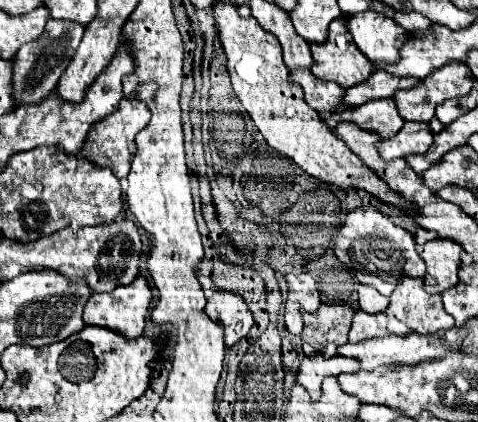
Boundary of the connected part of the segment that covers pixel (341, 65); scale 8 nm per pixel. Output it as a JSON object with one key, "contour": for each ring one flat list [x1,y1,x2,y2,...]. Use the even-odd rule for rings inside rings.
{"contour":[[340,20,332,22,332,32,328,36,326,42,322,44,310,44,310,52,312,52,312,66,310,72,320,78,322,82,336,82,342,88,350,88,354,84,360,84,368,78,368,70,372,70,372,62,366,56,360,56,360,50,356,48,356,44,352,44,352,36,348,36,348,30,344,28,344,24,340,24],[336,38,344,38,344,46,340,46,336,42]]}

